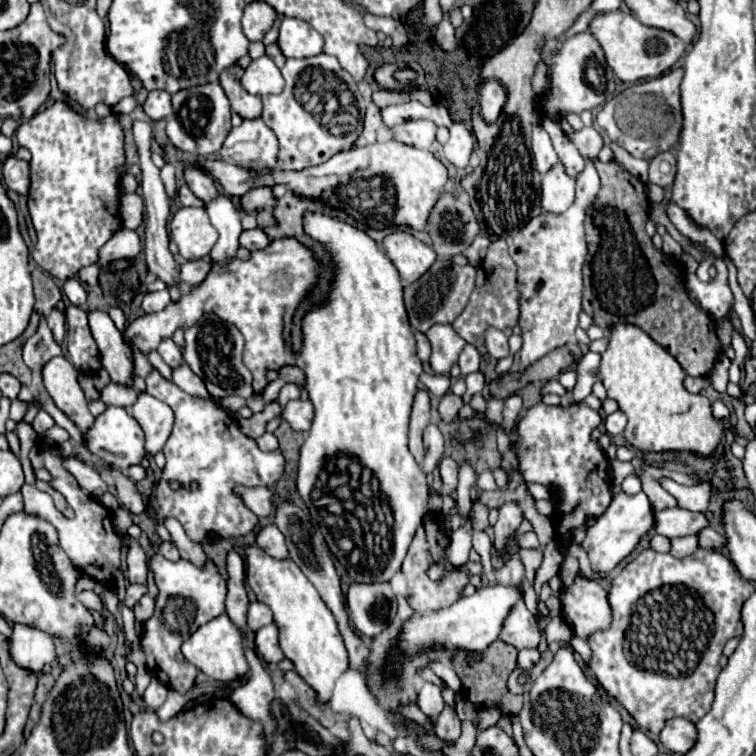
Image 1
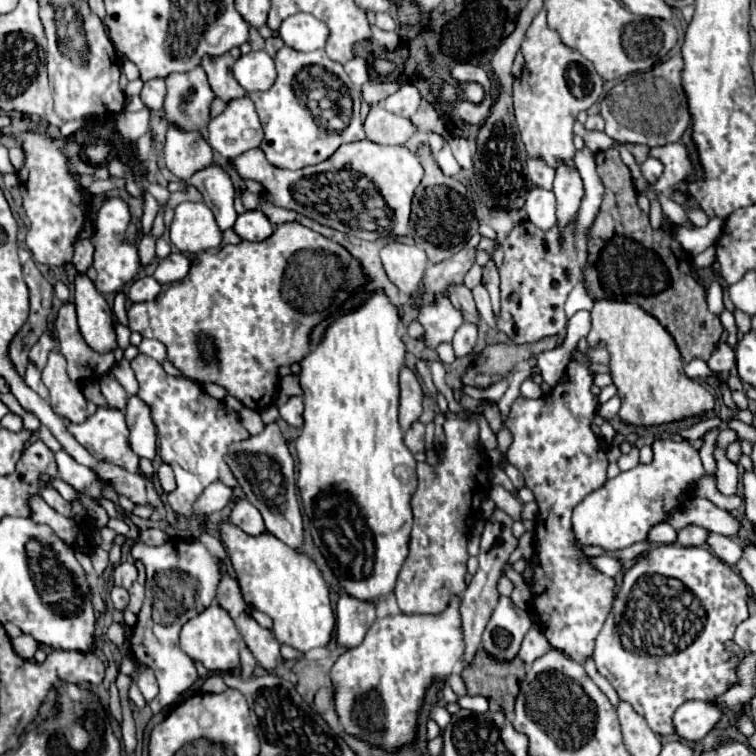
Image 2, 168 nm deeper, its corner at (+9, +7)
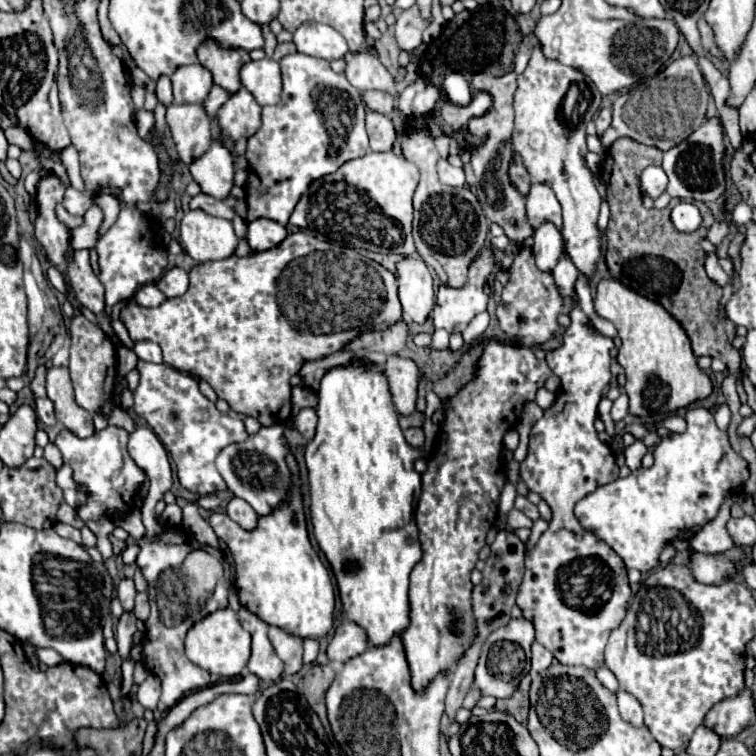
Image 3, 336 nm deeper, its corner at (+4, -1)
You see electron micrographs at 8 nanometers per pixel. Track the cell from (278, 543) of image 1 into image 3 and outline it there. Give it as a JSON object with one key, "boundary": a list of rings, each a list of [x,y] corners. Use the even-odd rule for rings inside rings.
{"boundary":[[[232,499],[228,505],[226,505],[226,513],[232,521],[236,521],[242,529],[246,531],[252,531],[256,529],[258,525],[258,515],[256,511],[252,511],[252,507],[248,507],[248,503],[244,503],[244,499]]]}

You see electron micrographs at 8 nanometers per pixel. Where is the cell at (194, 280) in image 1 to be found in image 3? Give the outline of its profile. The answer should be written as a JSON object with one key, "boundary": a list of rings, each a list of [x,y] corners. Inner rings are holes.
{"boundary":[[[170,267],[158,281],[158,289],[166,297],[184,295],[188,289],[188,273],[182,267]]]}

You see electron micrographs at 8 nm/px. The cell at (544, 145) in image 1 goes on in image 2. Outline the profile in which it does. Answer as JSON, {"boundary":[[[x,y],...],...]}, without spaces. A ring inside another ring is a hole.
{"boundary":[[[529,159],[529,177],[533,179],[533,183],[537,187],[543,187],[547,191],[553,189],[553,179],[555,179],[555,171],[551,167],[547,167],[547,163],[543,159]]]}

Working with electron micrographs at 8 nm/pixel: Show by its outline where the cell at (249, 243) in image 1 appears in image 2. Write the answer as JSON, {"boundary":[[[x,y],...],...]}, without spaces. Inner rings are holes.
{"boundary":[[[259,209],[245,211],[243,215],[239,215],[233,229],[245,241],[263,241],[263,239],[267,239],[273,233],[271,221]]]}

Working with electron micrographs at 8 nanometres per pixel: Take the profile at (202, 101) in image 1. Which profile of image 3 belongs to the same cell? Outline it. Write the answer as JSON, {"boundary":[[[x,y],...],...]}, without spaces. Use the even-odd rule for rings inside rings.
{"boundary":[[[198,63],[192,67],[178,67],[170,77],[170,81],[174,87],[174,103],[178,105],[184,105],[184,103],[204,105],[214,85],[210,71]]]}

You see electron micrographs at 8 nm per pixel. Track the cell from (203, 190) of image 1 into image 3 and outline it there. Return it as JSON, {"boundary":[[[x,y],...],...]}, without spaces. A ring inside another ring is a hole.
{"boundary":[[[176,105],[166,111],[166,123],[172,131],[178,159],[184,165],[192,165],[212,145],[210,119],[202,105]]]}

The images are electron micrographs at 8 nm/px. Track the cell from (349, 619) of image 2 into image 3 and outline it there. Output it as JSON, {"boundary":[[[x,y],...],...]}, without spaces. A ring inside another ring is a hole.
{"boundary":[[[342,621],[328,645],[328,659],[330,661],[348,661],[356,655],[362,655],[368,649],[368,635],[366,631],[356,625],[354,621]]]}

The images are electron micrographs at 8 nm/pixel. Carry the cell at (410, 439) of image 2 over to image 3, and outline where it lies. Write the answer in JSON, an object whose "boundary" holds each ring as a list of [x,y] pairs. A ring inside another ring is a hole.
{"boundary":[[[406,429],[404,431],[404,437],[406,437],[406,441],[414,449],[422,449],[422,445],[424,445],[424,431],[422,429]]]}

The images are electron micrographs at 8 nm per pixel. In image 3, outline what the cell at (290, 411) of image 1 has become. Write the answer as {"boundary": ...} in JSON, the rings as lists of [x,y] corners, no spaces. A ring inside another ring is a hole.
{"boundary":[[[302,409],[298,415],[290,417],[288,423],[292,423],[294,429],[300,431],[306,439],[312,439],[312,435],[316,433],[316,423],[318,423],[316,411],[314,409]]]}

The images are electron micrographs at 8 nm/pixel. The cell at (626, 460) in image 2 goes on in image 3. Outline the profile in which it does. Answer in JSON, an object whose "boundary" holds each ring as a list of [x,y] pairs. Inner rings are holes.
{"boundary":[[[636,439],[634,445],[626,447],[624,455],[626,455],[626,465],[630,467],[630,471],[636,471],[642,465],[642,457],[646,455],[646,445]]]}

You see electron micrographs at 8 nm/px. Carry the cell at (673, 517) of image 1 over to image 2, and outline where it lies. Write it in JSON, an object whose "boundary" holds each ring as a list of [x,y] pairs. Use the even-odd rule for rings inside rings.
{"boundary":[[[695,497],[687,501],[681,509],[673,511],[667,523],[673,525],[675,529],[683,529],[687,525],[701,525],[711,533],[731,535],[731,537],[737,535],[741,529],[741,521],[737,517],[733,517],[729,511],[719,509],[717,505],[701,497]]]}

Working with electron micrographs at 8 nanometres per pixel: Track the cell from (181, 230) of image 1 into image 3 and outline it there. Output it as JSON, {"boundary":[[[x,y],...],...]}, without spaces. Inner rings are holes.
{"boundary":[[[188,211],[180,223],[180,245],[192,259],[204,263],[232,255],[238,237],[232,221],[212,217],[204,211]]]}

